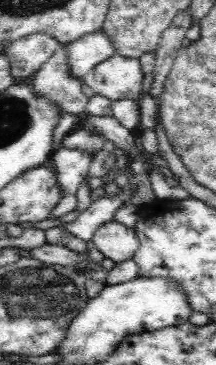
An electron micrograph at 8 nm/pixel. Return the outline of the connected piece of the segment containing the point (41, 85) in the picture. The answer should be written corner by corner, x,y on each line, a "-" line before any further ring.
60,44
56,53
29,81
36,96
48,98
52,104
56,104
62,116
70,114
76,117
80,113
86,113
89,99
82,93
82,79
69,74
65,52
68,44

